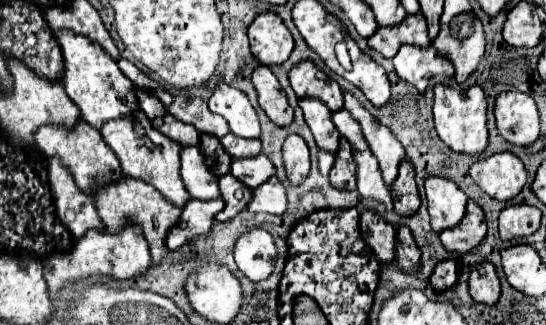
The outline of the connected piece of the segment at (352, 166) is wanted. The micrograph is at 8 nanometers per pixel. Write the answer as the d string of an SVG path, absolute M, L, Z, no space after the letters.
M340 138L340 148L336 152L336 162L330 170L330 182L342 190L356 188L356 162L352 158L352 148L346 138Z

